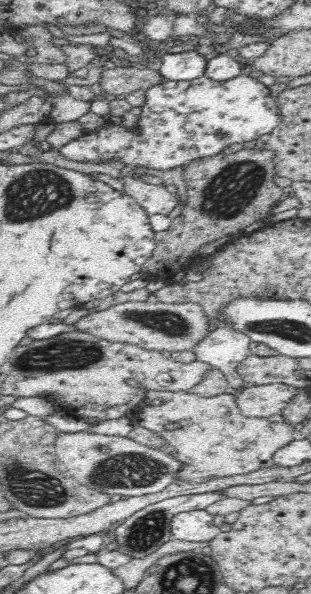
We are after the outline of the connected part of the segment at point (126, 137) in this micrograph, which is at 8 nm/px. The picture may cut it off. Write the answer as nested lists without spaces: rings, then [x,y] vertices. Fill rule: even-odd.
[[[196,51],[167,53],[162,58],[160,73],[166,81],[145,91],[145,103],[141,107],[139,132],[130,132],[128,128],[109,124],[100,131],[85,133],[79,139],[70,141],[59,151],[63,157],[74,161],[99,162],[123,161],[126,169],[136,165],[152,169],[174,169],[178,165],[186,166],[196,159],[210,157],[220,153],[226,145],[232,143],[247,144],[262,135],[266,135],[278,125],[278,108],[274,101],[274,89],[267,88],[255,80],[255,75],[238,77],[219,82],[205,76],[208,60]]]

